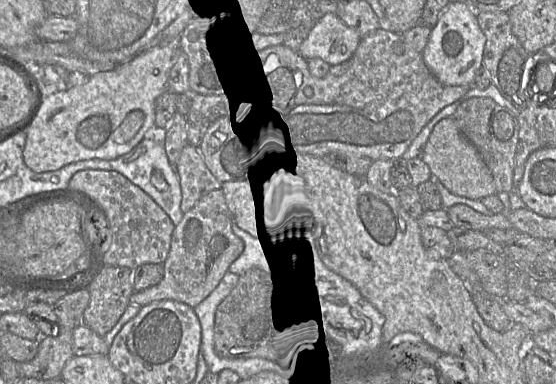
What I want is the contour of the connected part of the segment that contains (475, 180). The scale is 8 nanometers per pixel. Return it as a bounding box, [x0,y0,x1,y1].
[421,117,496,200]

